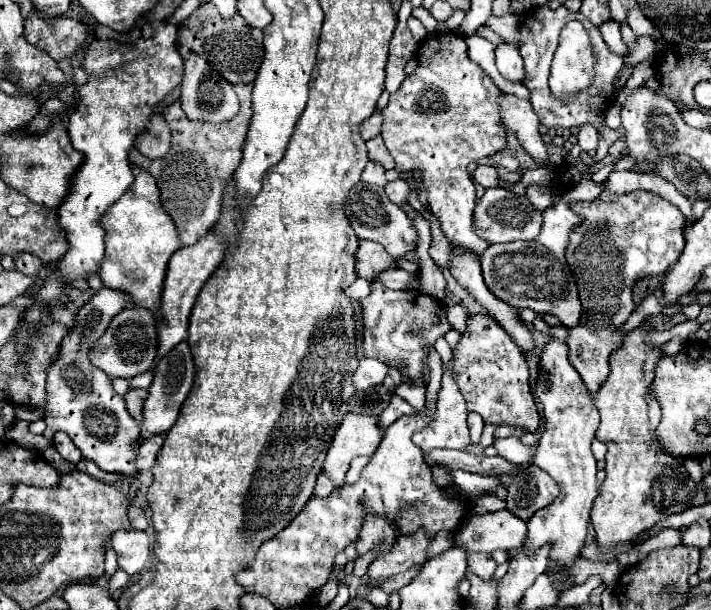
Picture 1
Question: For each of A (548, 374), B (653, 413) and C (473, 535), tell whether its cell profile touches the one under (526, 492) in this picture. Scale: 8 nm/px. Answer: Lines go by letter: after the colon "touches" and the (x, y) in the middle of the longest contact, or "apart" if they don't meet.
A: touches (553, 479)
B: apart
C: touches (515, 515)

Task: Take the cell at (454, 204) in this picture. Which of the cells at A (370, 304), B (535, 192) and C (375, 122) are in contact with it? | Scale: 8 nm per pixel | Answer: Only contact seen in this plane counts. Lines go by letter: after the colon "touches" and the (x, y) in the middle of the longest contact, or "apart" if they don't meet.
A: apart
B: apart
C: touches (381, 126)

